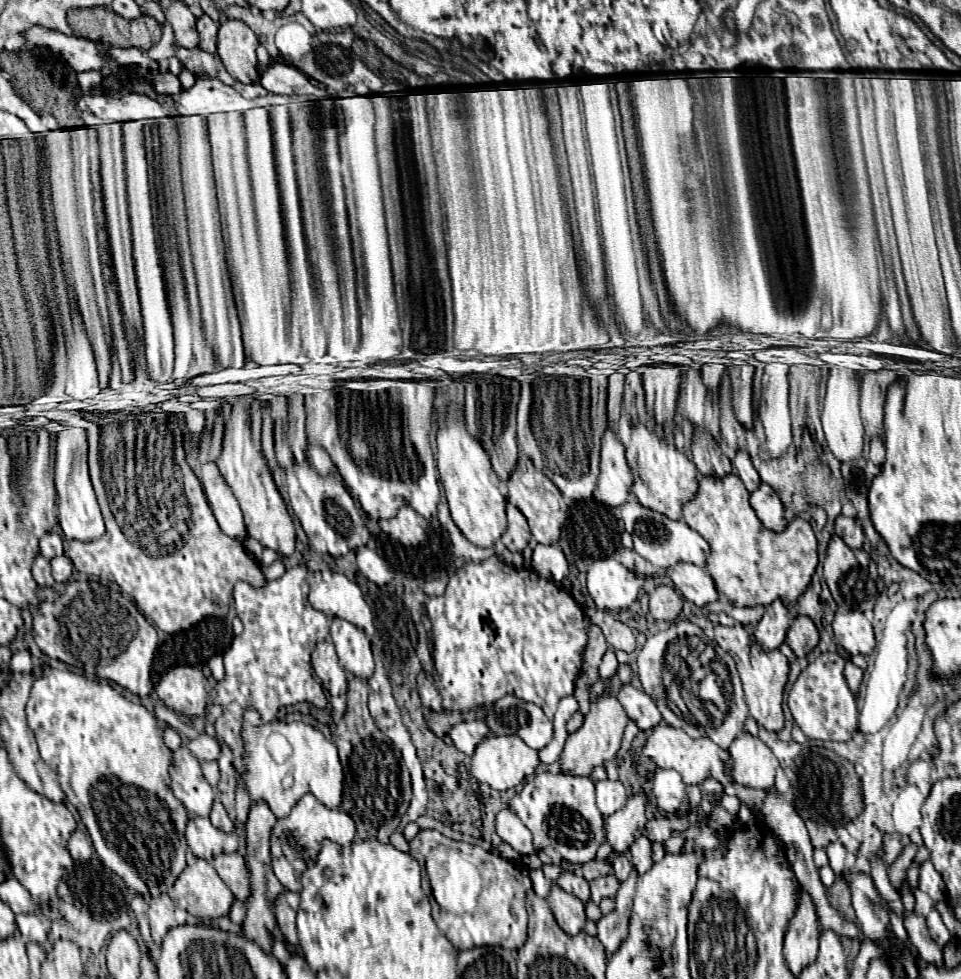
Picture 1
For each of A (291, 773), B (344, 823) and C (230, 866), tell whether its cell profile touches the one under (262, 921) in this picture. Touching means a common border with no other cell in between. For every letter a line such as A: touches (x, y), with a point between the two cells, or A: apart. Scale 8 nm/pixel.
A: touches (268, 806)
B: touches (270, 860)
C: touches (249, 878)

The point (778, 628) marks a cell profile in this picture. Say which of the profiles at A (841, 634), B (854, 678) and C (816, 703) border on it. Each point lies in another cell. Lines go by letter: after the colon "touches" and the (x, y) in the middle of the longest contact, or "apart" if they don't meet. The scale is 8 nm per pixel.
A: apart
B: apart
C: apart

